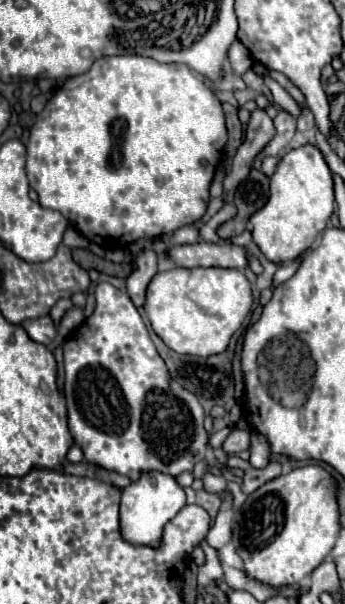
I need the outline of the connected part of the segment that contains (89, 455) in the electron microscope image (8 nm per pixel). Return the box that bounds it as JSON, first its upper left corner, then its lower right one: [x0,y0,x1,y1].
[64,283,208,481]

